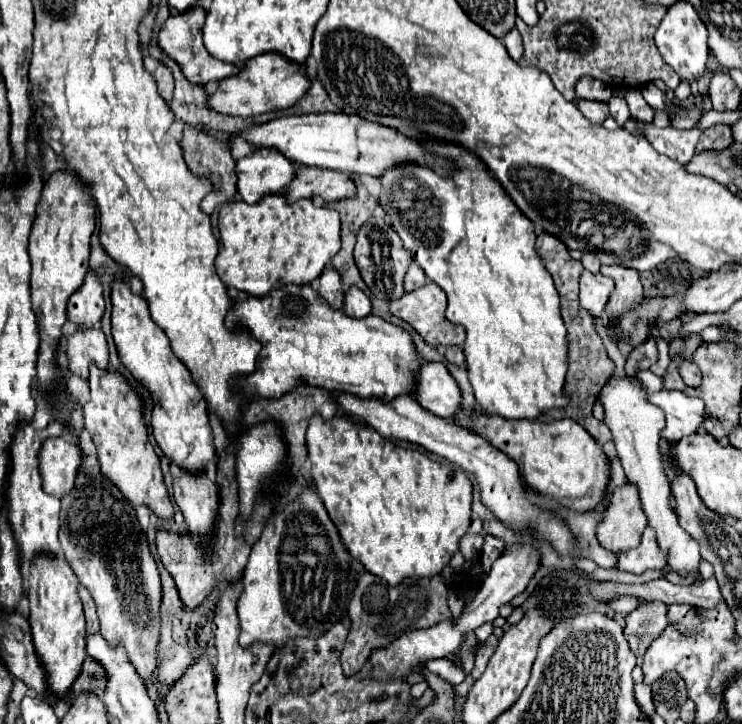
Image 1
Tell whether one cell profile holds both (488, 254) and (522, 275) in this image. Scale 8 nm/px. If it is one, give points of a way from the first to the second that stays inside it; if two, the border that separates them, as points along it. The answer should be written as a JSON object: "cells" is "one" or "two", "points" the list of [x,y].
{"cells":"one","points":[[505,260]]}

